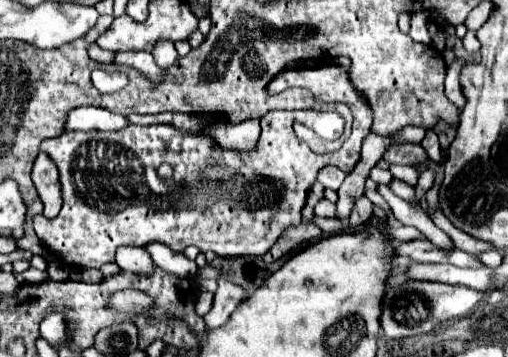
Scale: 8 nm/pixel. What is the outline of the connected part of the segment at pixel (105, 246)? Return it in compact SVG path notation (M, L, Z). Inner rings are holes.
M320 66L320 68L305 67L292 70L285 69L279 72L270 81L268 84L268 92L270 92L270 94L280 93L284 89L290 88L290 86L302 86L302 88L312 90L312 94L314 94L316 100L328 104L344 103L354 112L354 128L352 128L352 134L350 134L350 138L342 144L340 150L336 150L336 152L332 152L332 154L322 154L322 156L314 154L314 152L306 146L306 142L302 142L302 140L296 138L292 125L298 120L294 120L294 114L292 114L294 111L287 110L272 110L272 112L268 112L268 114L261 119L260 138L258 138L256 146L254 146L250 152L240 152L240 150L234 150L234 148L224 148L224 146L216 144L210 136L204 136L202 132L178 130L178 128L170 126L170 124L160 124L160 126L130 126L130 128L124 128L124 130L120 130L120 132L70 132L70 130L66 130L66 132L64 132L62 136L58 136L58 138L44 140L44 142L40 144L40 150L46 152L46 154L52 158L52 162L58 166L58 170L60 170L60 184L62 184L62 200L64 200L64 204L62 204L60 214L58 214L56 218L52 218L52 220L48 220L48 218L44 218L44 216L36 216L36 218L34 218L34 230L36 230L38 238L40 238L40 242L42 242L46 248L58 252L66 264L70 264L70 266L88 266L88 268L100 268L100 266L106 264L106 262L114 262L114 252L116 252L118 246L146 246L148 242L164 242L164 244L168 244L174 252L184 252L186 246L194 244L194 246L198 246L202 252L212 250L212 252L216 252L218 256L264 256L266 250L270 250L270 248L278 242L278 238L286 232L286 228L298 226L298 224L300 224L300 218L302 218L300 212L302 212L302 208L304 208L304 204L306 204L306 196L308 196L310 188L314 186L314 182L316 182L316 178L318 178L318 172L320 172L324 166L332 164L332 166L340 168L340 170L346 172L346 174L352 172L352 168L356 166L356 160L360 160L362 142L368 135L373 123L373 112L370 104L364 102L364 100L358 96L358 92L354 90L354 86L352 86L352 82L350 82L350 78L348 78L348 72L346 72L342 66ZM202 156L204 156L204 160L206 160L206 164L208 164L208 170L206 170L206 172L200 170L200 168L198 168L198 170L196 170L196 168L192 170L190 164L192 164L194 160L202 160ZM164 162L172 164L172 170L174 170L174 176L168 178L168 180L162 180L162 178L156 176L156 168L158 168L160 164L164 164Z

